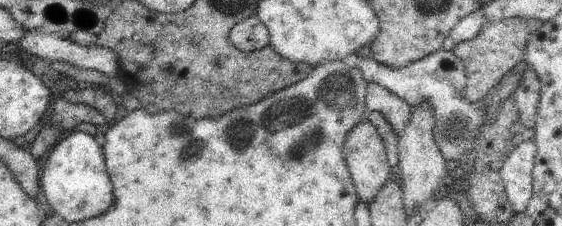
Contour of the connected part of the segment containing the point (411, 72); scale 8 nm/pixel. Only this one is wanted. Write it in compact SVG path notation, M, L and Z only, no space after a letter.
M438 50L422 58L416 60L404 68L392 68L388 64L380 64L374 58L366 58L355 55L351 57L351 62L362 72L362 76L366 83L375 83L384 86L389 92L396 94L400 99L406 100L410 107L420 106L422 102L432 104L434 108L434 118L436 124L434 126L434 142L438 146L438 150L444 154L444 158L452 172L454 166L457 166L456 160L461 156L461 168L464 169L470 164L471 158L475 155L478 142L484 137L486 131L490 129L488 124L488 115L495 121L500 115L497 108L482 108L479 110L474 108L474 103L469 103L464 98L464 90L466 90L466 63L462 62L452 54L452 51Z

